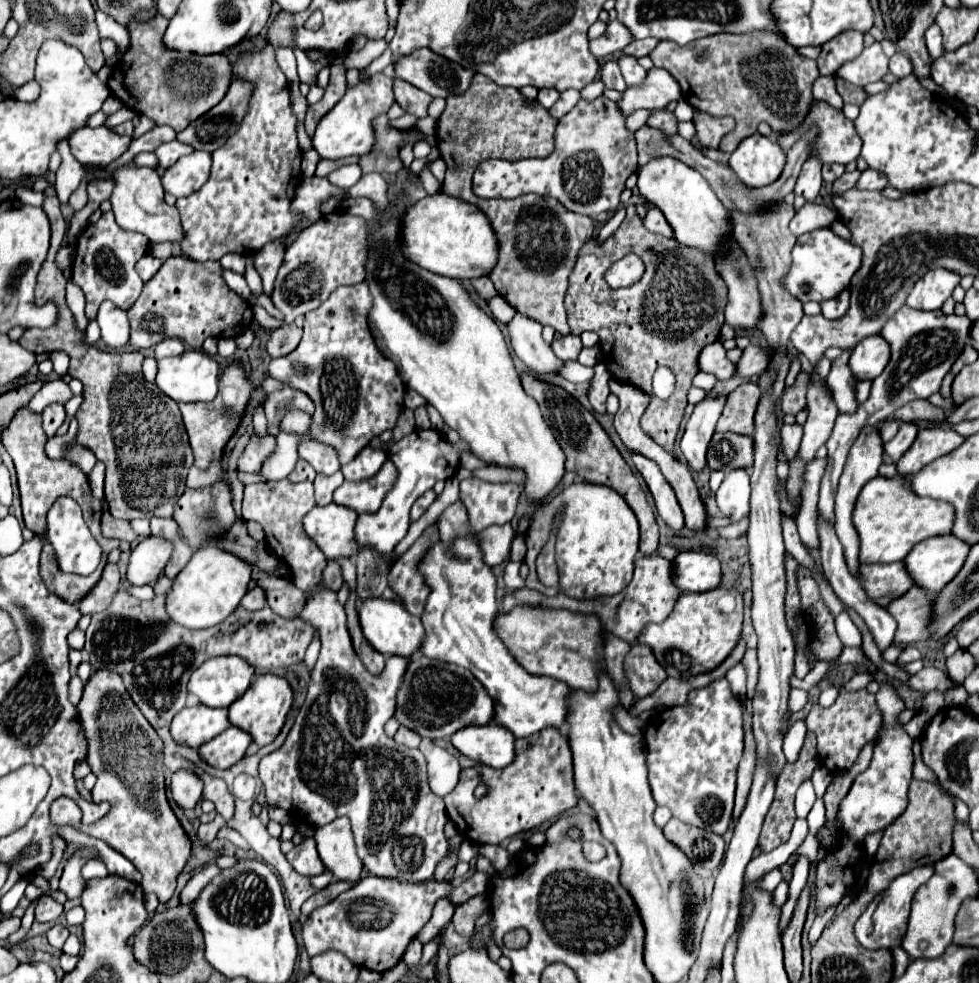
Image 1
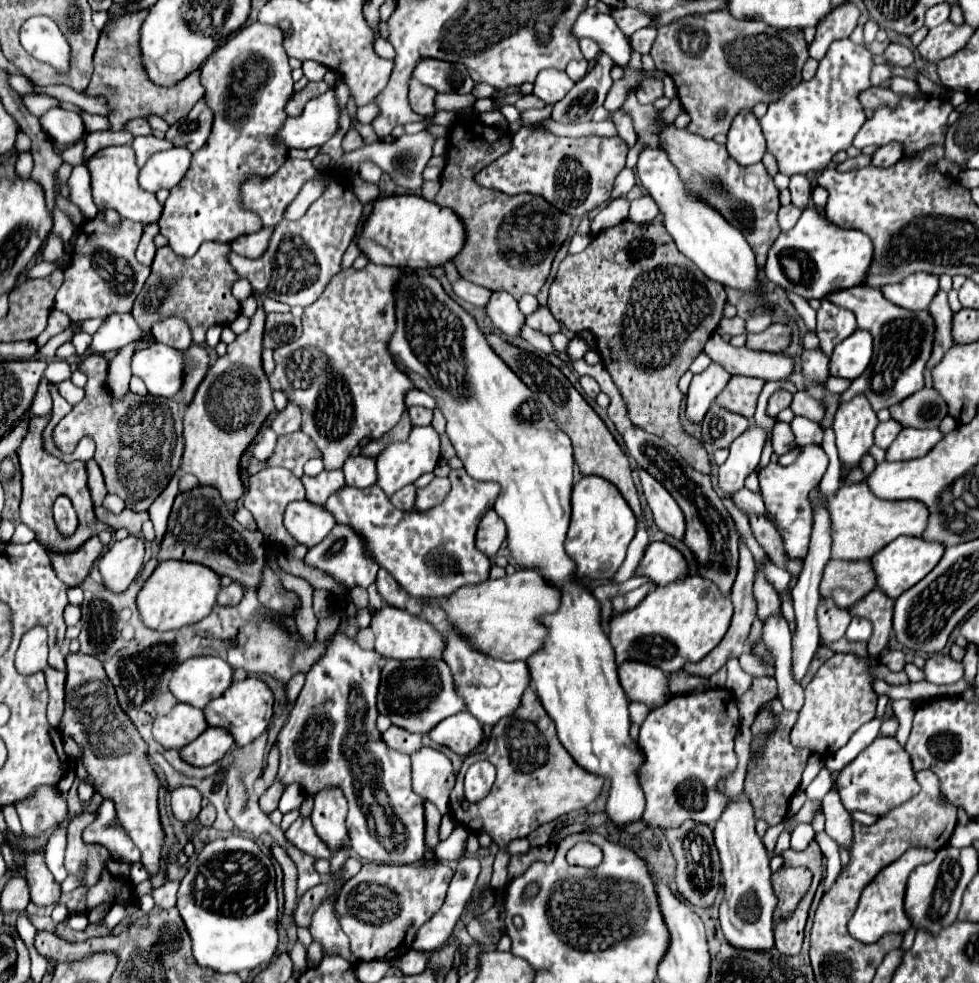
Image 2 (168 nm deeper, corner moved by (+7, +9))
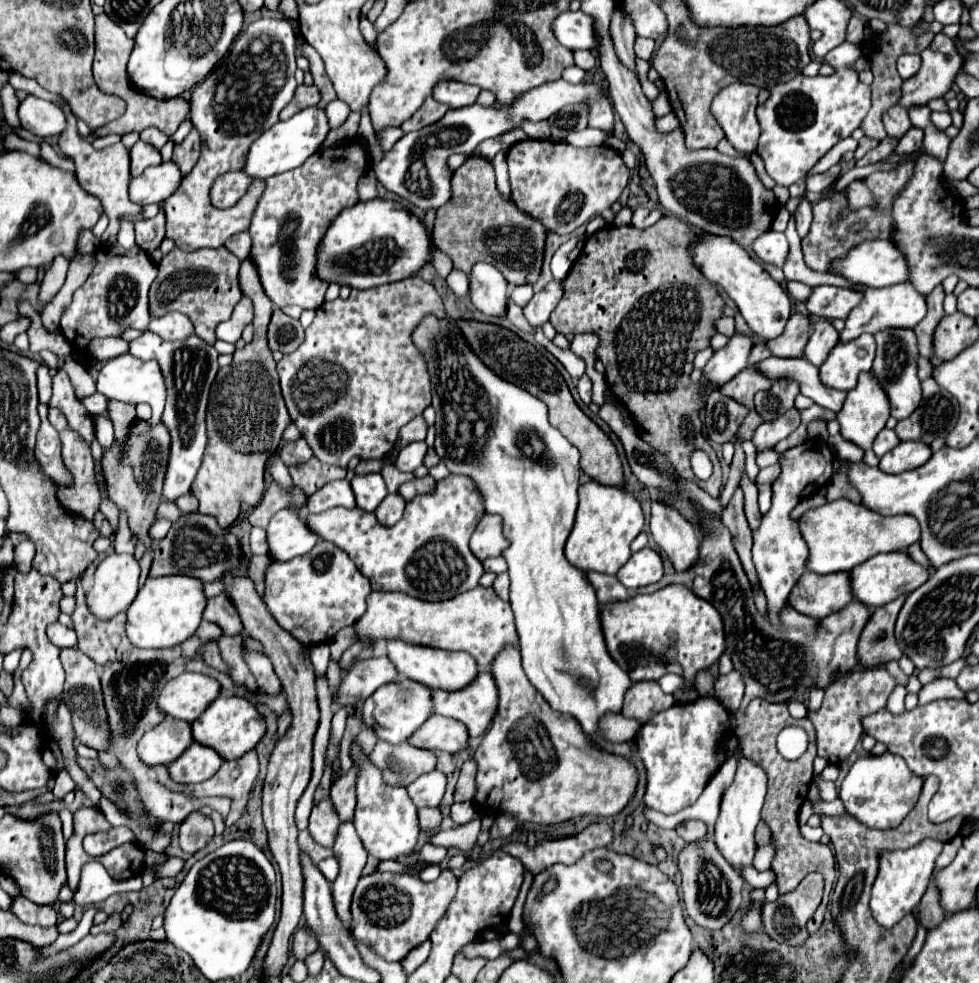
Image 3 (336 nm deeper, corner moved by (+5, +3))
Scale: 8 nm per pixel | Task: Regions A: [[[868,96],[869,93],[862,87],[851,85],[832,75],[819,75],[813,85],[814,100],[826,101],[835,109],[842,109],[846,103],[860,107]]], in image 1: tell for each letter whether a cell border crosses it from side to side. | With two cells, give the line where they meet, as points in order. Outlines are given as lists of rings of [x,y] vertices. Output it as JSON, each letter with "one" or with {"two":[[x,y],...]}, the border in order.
{"A":{"two":[[835,77],[837,92],[845,103]]}}

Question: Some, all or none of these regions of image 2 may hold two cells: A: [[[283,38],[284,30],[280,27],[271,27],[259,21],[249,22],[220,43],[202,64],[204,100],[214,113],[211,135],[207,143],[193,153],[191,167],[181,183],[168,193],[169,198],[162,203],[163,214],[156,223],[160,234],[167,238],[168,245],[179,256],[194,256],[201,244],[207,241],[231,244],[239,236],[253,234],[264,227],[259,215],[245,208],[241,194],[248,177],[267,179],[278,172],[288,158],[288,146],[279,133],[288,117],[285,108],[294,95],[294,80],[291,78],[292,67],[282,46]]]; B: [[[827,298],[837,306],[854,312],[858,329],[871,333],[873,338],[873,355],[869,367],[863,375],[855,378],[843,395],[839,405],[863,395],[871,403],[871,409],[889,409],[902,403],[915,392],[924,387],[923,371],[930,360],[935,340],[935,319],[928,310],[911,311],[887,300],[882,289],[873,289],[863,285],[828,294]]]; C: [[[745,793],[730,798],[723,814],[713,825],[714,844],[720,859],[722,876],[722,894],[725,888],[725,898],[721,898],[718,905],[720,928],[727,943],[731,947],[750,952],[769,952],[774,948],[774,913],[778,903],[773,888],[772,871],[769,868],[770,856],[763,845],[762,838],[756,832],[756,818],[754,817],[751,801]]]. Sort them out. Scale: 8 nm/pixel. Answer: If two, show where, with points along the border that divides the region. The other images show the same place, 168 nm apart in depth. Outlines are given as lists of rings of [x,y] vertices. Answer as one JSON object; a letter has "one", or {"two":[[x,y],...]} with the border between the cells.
{"A":"one","B":"one","C":"one"}

